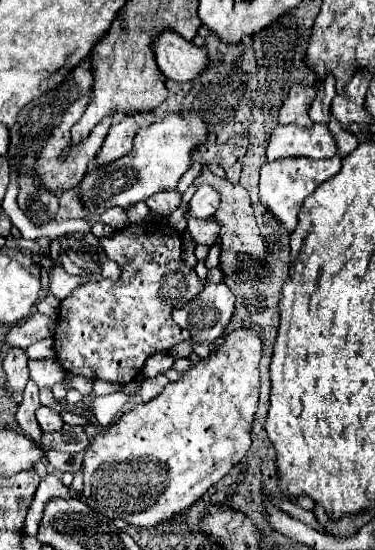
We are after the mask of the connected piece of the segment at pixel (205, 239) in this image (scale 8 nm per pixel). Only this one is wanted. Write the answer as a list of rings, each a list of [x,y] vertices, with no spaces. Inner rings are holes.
[[[187,220],[187,222],[189,222],[187,230],[191,232],[191,236],[193,236],[199,244],[209,244],[209,246],[213,246],[215,236],[219,234],[219,224],[211,222],[211,220],[205,220],[205,222],[201,222],[201,220]]]

